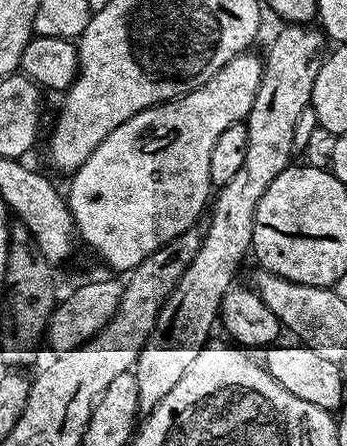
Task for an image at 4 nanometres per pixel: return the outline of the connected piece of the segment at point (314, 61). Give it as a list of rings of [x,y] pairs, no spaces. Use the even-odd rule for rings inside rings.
[[[290,23],[282,28],[274,37],[269,52],[263,55],[261,84],[255,93],[255,105],[251,105],[251,113],[245,120],[247,154],[243,166],[239,173],[235,173],[235,178],[227,181],[227,185],[220,187],[212,196],[207,211],[209,228],[204,228],[199,253],[195,253],[163,309],[159,309],[155,329],[143,345],[137,365],[132,370],[135,381],[139,381],[141,413],[154,411],[210,342],[209,334],[213,331],[213,323],[215,327],[218,322],[223,297],[234,286],[236,279],[233,278],[245,254],[248,256],[253,246],[255,209],[259,209],[259,201],[263,201],[267,185],[271,185],[279,173],[286,171],[294,158],[295,125],[298,124],[299,113],[311,101],[311,89],[315,89],[315,77],[319,77],[321,60],[327,51],[327,36],[316,26],[303,23]]]

